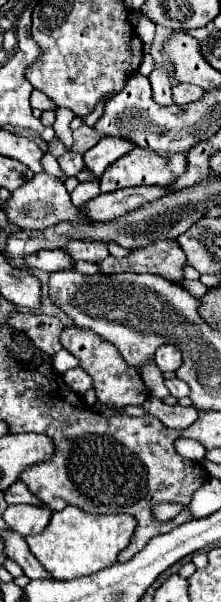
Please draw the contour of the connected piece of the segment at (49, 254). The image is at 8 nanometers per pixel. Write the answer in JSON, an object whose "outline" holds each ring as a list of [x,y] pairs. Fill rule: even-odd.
{"outline":[[[41,250],[39,254],[27,256],[25,262],[27,262],[27,266],[39,268],[39,270],[45,270],[45,272],[73,270],[73,264],[75,264],[75,260],[63,250]]]}

